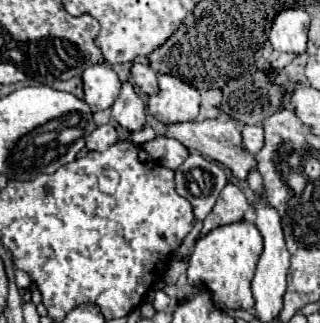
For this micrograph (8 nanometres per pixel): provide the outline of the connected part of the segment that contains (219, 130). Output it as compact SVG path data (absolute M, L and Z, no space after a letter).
M214 118L214 120L202 120L202 122L184 122L184 124L168 124L166 136L176 138L182 142L188 150L198 150L200 154L208 156L214 162L220 162L226 166L234 178L246 182L250 170L256 170L256 156L250 154L242 144L242 132L240 126L230 118Z

